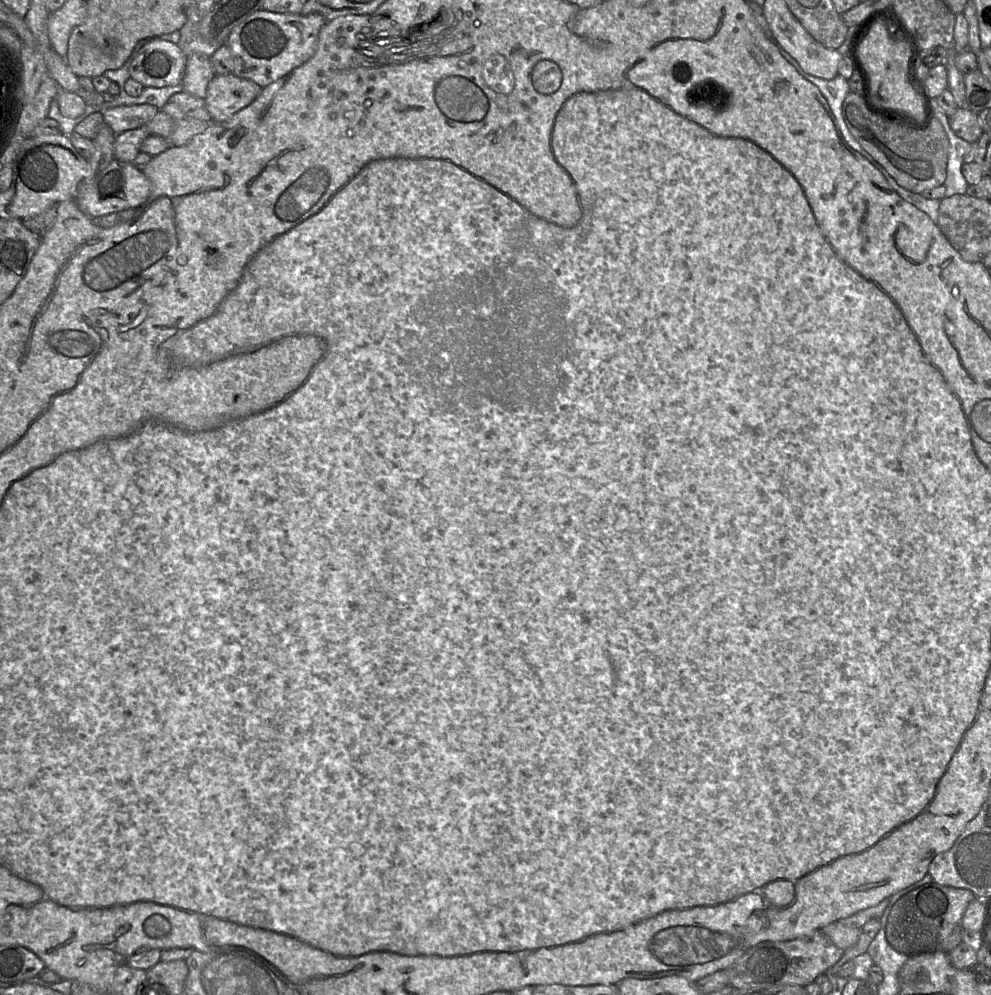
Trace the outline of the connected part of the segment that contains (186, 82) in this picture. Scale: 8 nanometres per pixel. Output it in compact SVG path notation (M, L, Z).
M192 53L186 57L182 79L183 91L204 99L208 84L215 75L211 57L203 53Z

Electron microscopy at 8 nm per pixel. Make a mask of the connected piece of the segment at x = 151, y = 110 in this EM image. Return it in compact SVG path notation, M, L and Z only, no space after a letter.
M150 104L101 109L105 124L117 135L144 126L160 109Z

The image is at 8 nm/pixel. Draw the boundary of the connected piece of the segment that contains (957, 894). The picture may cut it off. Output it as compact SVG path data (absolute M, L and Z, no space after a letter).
M925 883L896 899L888 907L881 926L886 926L886 939L898 952L908 956L942 951L951 952L962 942L962 917L975 894L964 888Z

